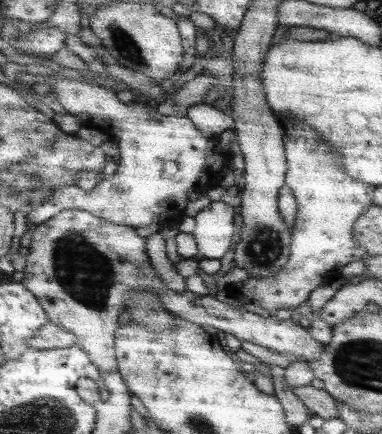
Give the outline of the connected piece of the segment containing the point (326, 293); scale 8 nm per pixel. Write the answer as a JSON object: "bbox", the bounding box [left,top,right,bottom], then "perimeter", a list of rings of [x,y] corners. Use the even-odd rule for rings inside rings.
{"bbox":[309,277,349,345],"perimeter":[[[337,277],[337,281],[319,287],[311,295],[311,299],[309,299],[311,301],[311,307],[313,307],[313,321],[309,323],[309,331],[321,343],[327,343],[329,345],[333,341],[333,335],[335,335],[335,331],[333,331],[335,327],[331,327],[327,321],[321,319],[321,311],[335,297],[335,293],[339,293],[347,283],[349,283],[349,277]]]}

